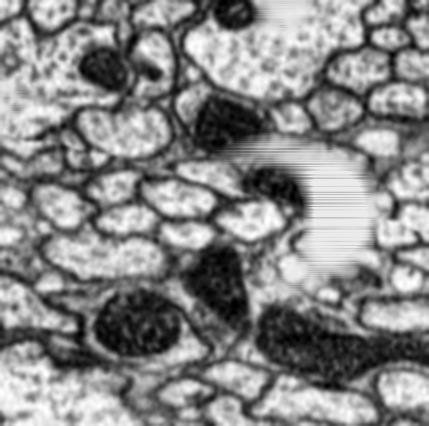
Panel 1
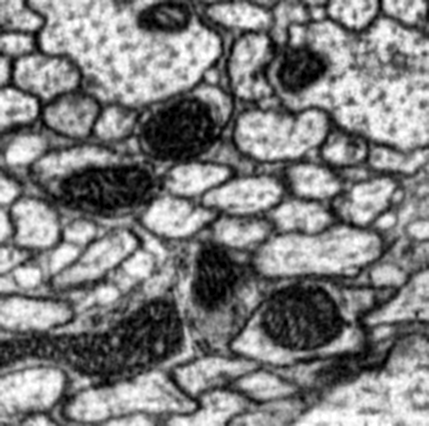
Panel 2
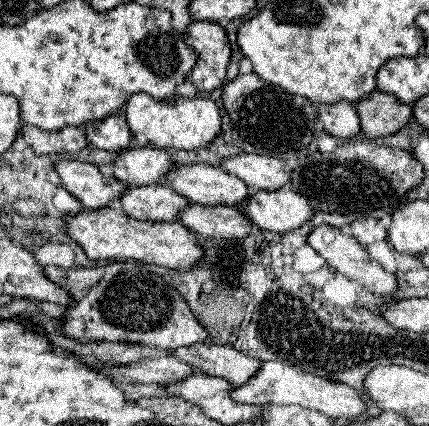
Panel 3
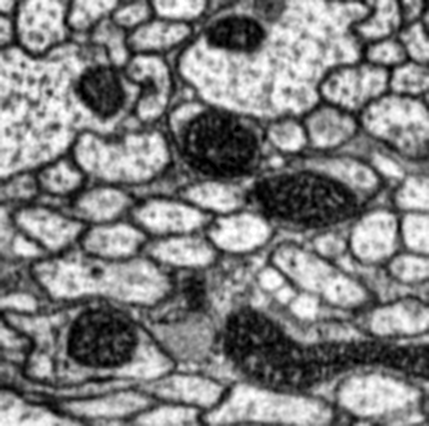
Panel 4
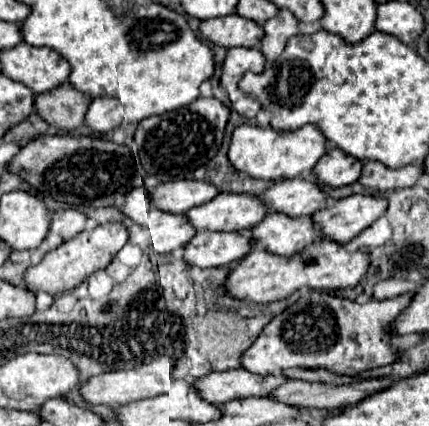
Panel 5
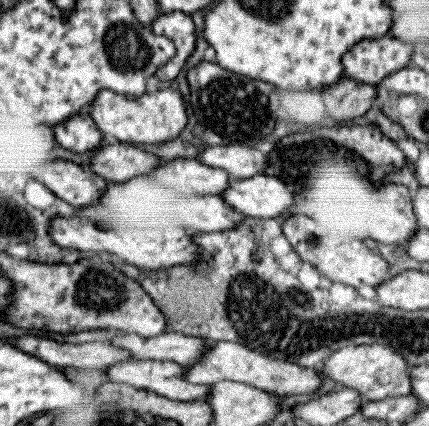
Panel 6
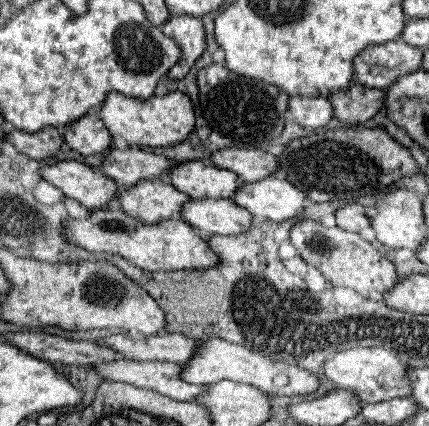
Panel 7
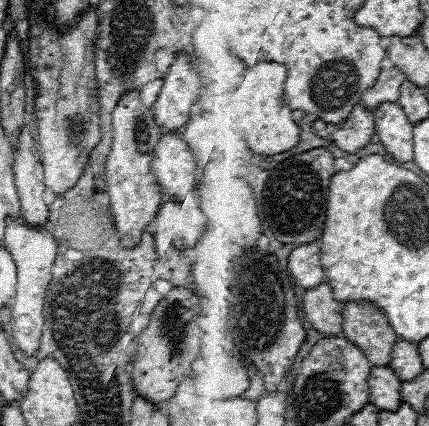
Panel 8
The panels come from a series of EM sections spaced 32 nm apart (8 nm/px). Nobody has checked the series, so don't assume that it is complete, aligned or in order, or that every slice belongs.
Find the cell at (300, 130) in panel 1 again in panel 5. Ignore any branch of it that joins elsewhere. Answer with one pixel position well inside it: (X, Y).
(102, 115)

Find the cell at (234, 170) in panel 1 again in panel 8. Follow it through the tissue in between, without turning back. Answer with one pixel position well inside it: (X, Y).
(240, 223)

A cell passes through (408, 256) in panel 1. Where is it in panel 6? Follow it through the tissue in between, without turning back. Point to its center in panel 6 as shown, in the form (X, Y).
(426, 246)

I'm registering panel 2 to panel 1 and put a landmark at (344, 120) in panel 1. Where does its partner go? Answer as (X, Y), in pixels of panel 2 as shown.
(64, 124)

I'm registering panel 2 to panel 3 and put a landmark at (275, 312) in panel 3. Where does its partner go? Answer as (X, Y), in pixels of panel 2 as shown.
(165, 320)

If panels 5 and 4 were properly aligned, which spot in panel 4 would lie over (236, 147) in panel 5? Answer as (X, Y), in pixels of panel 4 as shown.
(163, 152)

